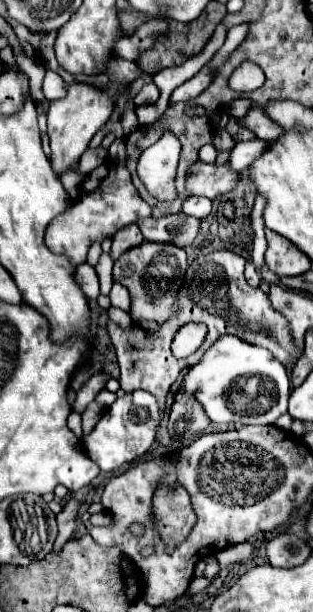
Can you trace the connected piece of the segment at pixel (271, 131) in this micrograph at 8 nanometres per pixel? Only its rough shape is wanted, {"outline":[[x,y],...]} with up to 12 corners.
{"outline":[[259,107],[239,119],[259,139],[277,141],[283,135],[277,125]]}

